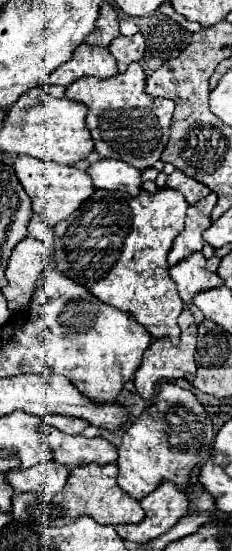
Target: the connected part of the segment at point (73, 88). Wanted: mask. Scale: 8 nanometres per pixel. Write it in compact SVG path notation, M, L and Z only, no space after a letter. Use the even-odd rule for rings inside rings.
M130 64L126 72L112 78L80 78L66 88L66 98L82 102L88 106L86 126L96 142L96 152L100 158L126 160L128 164L146 170L166 148L170 134L170 120L174 112L174 102L166 98L152 98L144 94L146 72L142 66Z

